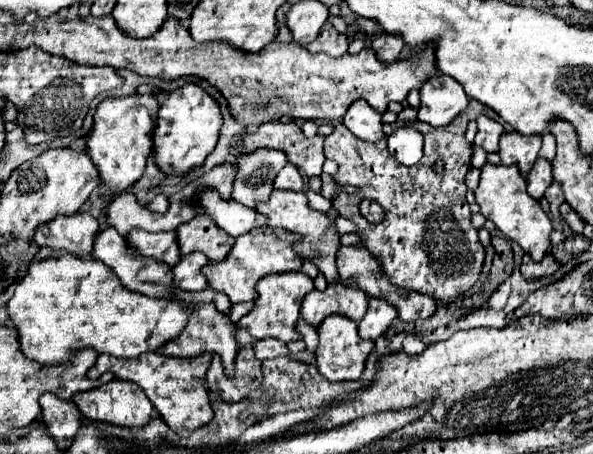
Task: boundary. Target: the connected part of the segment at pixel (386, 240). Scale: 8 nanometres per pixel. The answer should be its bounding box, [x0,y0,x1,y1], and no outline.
[325,120,485,302]

